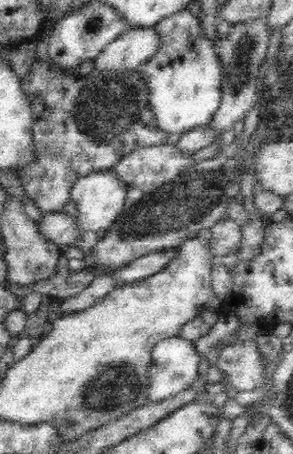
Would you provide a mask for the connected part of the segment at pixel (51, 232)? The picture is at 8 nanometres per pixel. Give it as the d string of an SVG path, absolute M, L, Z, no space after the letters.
M42 212L39 219L32 220L35 234L59 245L76 244L71 227L73 219L63 212Z

